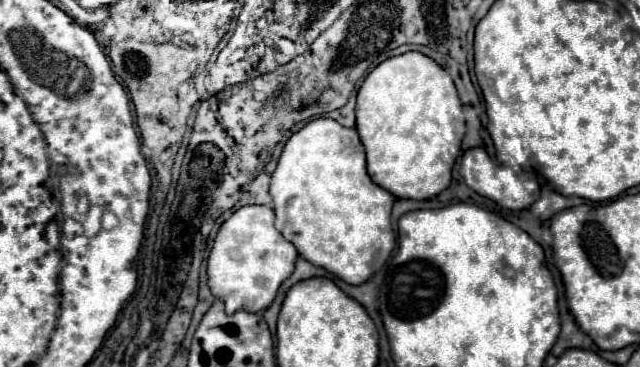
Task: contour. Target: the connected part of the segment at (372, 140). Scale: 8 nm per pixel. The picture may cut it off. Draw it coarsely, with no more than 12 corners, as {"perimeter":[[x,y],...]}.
{"perimeter":[[420,52],[358,90],[368,174],[394,198],[452,182],[465,112]]}

